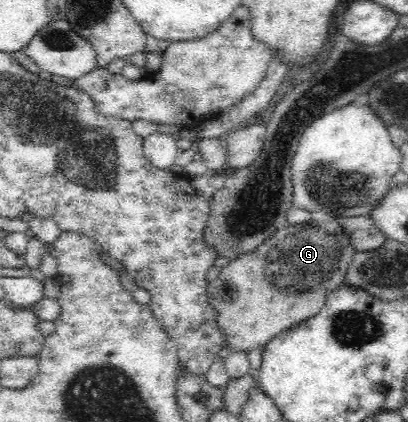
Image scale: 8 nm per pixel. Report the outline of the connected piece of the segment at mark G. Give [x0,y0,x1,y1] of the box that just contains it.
[207,219,356,352]

